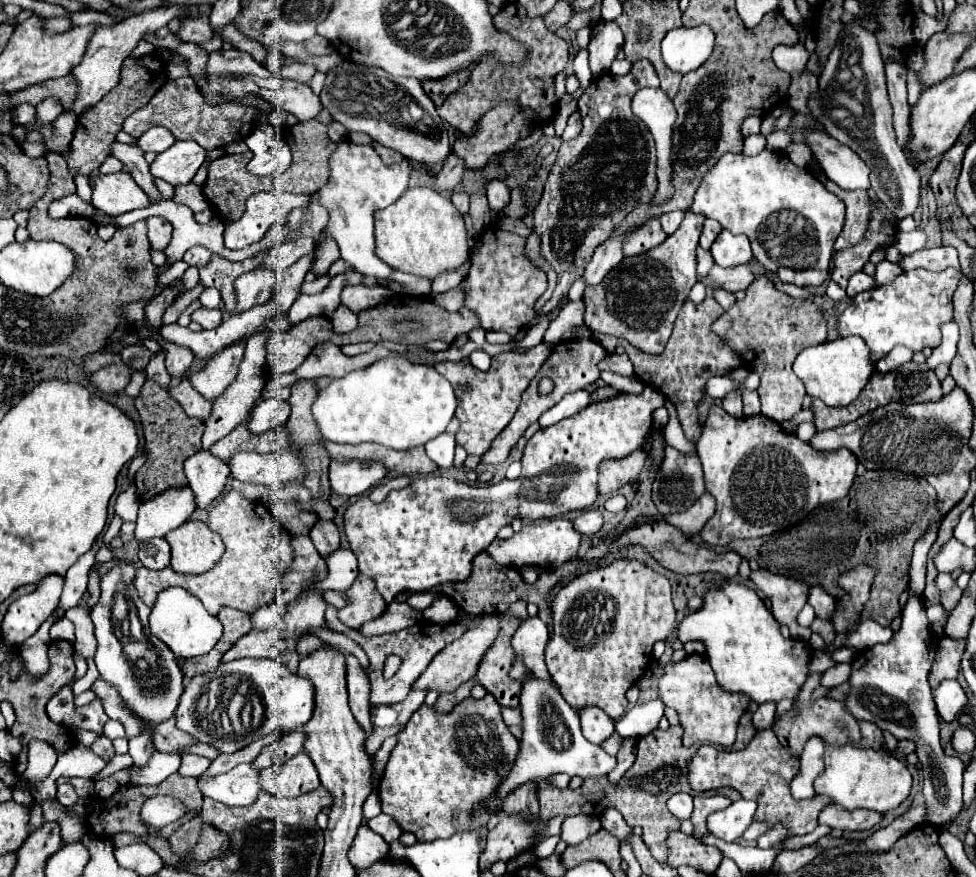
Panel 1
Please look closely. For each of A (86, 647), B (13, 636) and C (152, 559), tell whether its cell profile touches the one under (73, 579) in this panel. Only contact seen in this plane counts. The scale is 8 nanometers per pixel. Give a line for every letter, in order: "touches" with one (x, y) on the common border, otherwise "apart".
A: touches (70, 607)
B: touches (62, 592)
C: apart

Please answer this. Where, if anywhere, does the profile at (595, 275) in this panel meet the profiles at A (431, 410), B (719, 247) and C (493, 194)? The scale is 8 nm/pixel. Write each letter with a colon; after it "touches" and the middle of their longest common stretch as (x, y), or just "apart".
A: apart
B: apart
C: apart

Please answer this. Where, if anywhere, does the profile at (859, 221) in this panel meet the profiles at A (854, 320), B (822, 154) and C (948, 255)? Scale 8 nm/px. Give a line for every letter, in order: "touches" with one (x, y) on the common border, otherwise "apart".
A: apart
B: touches (845, 189)
C: apart

